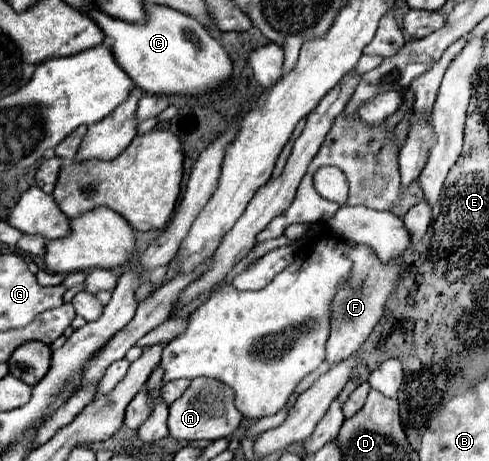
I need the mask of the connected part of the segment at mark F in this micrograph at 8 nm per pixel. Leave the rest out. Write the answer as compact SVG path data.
M366 245L350 247L346 251L346 255L354 263L354 267L352 267L352 277L348 279L348 283L344 283L344 287L334 297L332 335L330 335L328 347L326 347L326 361L330 365L338 365L340 361L348 359L368 339L370 331L374 329L374 325L382 317L382 311L384 311L384 305L386 305L388 297L398 287L400 271L402 271L400 265L398 265L398 259L388 263L388 265L378 263L380 259L372 251L372 247L366 247Z

